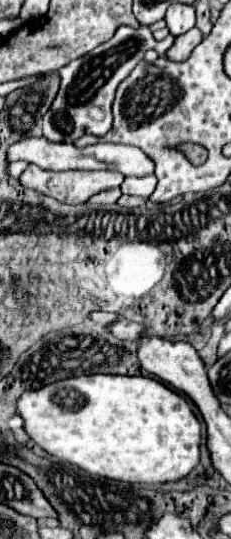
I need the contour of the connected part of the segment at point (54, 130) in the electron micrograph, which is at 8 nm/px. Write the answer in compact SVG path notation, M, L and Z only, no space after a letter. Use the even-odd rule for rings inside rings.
M141 25L137 29L119 27L107 43L101 43L89 55L83 55L83 59L73 59L69 65L61 67L61 89L51 109L43 117L43 135L55 143L73 143L77 137L85 133L97 137L105 135L113 123L111 105L121 79L125 79L125 75L129 75L135 69L135 65L143 59L145 51L155 49L161 55L169 49L171 43L173 35L169 35L163 41L157 41L147 25Z

